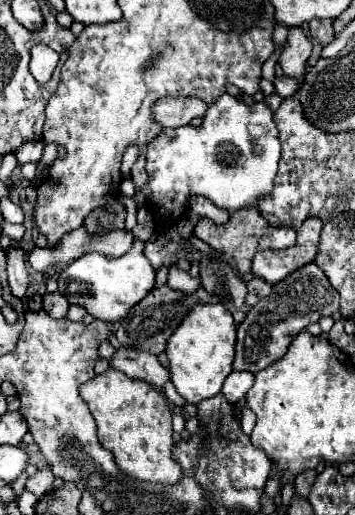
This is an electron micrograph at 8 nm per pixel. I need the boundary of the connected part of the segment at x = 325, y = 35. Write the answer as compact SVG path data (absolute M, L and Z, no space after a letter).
M314 19L314 21L310 21L308 23L308 29L310 29L310 37L314 39L314 41L318 41L322 47L326 47L328 43L332 43L334 41L334 37L336 37L336 33L334 33L334 19L326 19L326 21L318 21L318 19Z

